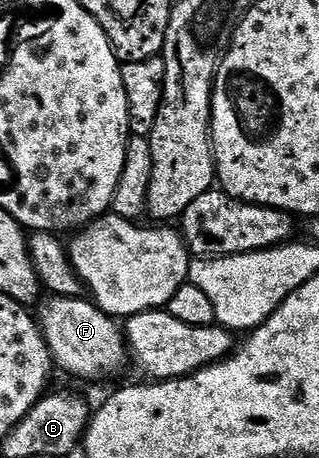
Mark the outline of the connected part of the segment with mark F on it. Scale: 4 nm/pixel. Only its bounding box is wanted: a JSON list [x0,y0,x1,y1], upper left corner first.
[37,293,129,377]

